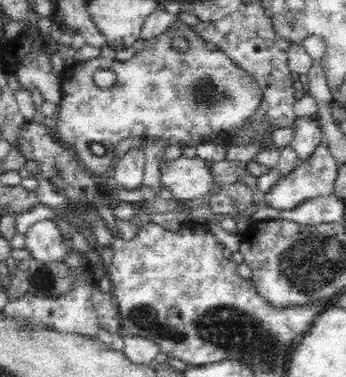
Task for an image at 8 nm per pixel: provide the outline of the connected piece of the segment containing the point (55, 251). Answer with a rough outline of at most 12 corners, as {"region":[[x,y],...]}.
{"region":[[53,220],[32,222],[22,250],[30,260],[59,262],[66,251]]}

